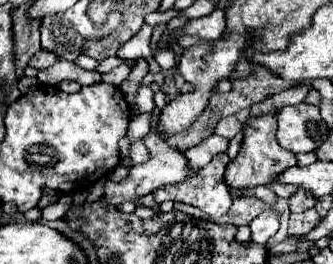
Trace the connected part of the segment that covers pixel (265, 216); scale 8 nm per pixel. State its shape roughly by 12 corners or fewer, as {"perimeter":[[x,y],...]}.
{"perimeter":[[275,209],[263,211],[251,223],[251,241],[265,243],[279,229]]}

